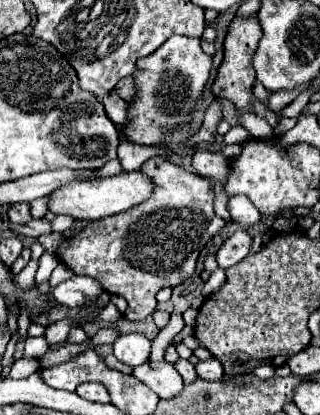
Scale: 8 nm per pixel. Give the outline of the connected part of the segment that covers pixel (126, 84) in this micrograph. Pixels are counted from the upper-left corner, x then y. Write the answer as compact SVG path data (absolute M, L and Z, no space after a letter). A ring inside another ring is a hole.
M121 79L115 86L114 90L126 102L131 101L136 93L134 79Z

